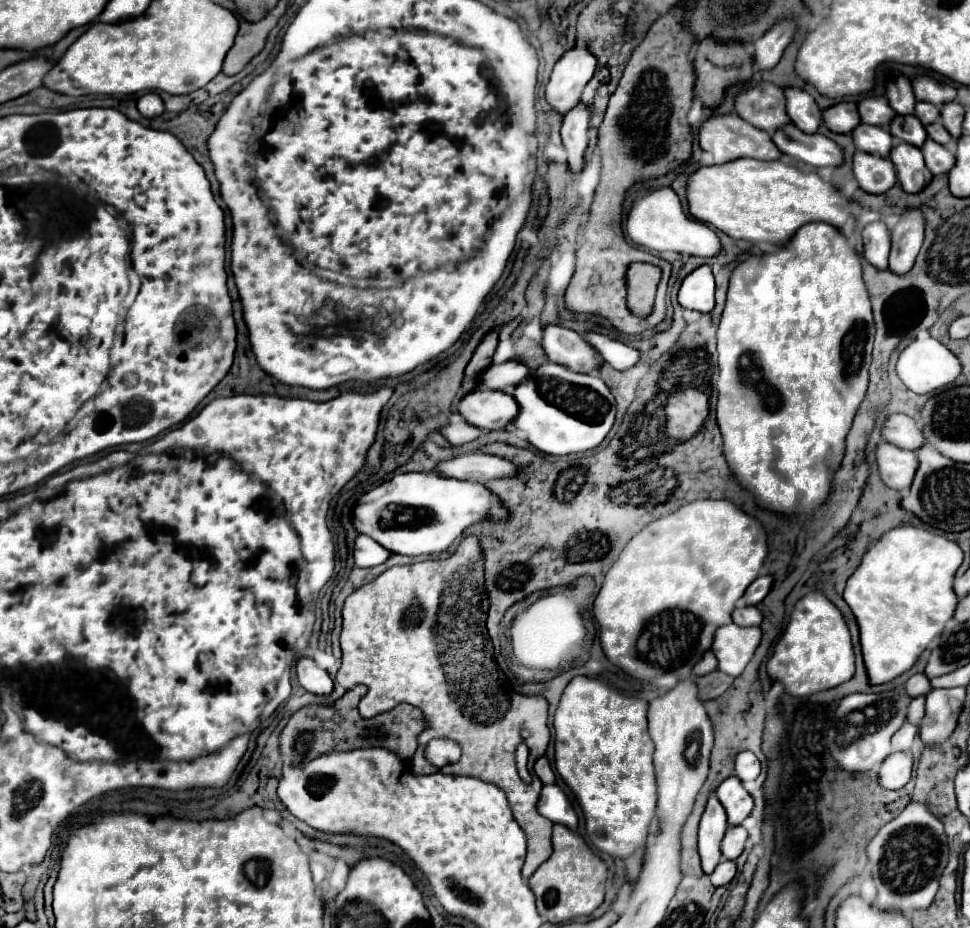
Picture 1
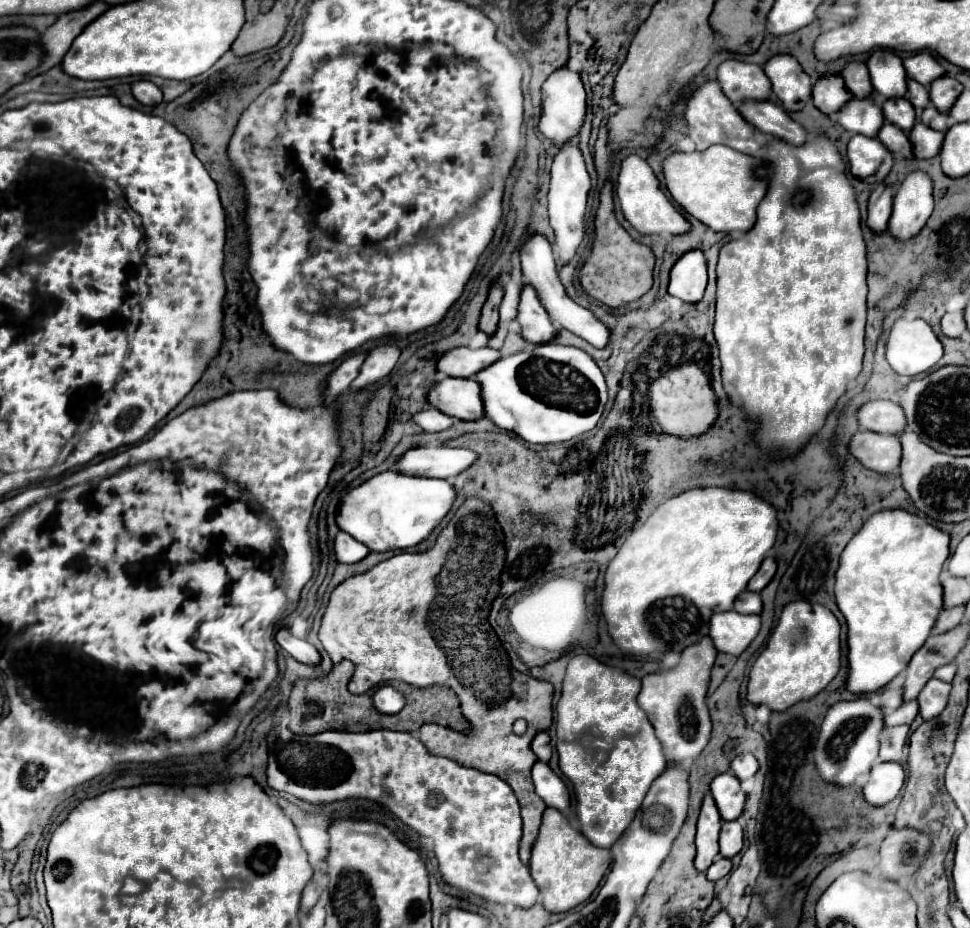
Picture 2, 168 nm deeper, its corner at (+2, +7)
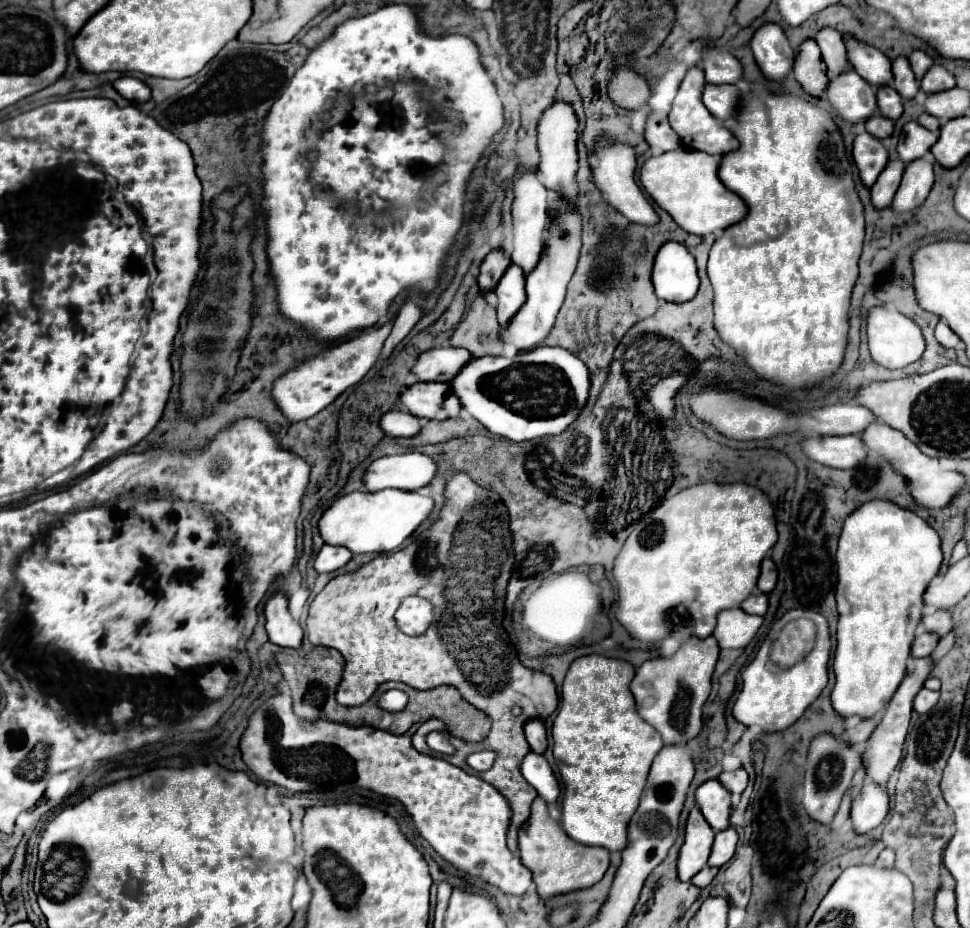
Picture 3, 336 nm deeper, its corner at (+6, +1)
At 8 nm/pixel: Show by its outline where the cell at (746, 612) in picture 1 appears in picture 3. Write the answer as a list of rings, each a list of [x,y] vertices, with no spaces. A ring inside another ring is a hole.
[[[754,592],[750,598],[746,598],[746,602],[742,602],[740,606],[742,610],[746,610],[748,614],[758,614],[764,616],[768,610],[768,594],[762,592]]]

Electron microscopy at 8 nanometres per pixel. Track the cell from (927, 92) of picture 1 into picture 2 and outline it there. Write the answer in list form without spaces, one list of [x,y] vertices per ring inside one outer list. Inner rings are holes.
[[[928,52],[908,56],[904,60],[904,68],[908,72],[908,78],[920,82],[922,86],[930,86],[934,80],[946,76],[946,70],[942,68],[942,64]]]

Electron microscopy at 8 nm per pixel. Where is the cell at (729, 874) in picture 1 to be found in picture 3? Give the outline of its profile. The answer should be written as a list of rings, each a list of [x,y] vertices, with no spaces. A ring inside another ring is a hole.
[[[704,866],[690,882],[694,884],[694,886],[698,886],[698,888],[706,888],[710,882],[712,882],[712,878],[716,876],[716,872],[718,872],[718,868],[710,868],[710,866]]]

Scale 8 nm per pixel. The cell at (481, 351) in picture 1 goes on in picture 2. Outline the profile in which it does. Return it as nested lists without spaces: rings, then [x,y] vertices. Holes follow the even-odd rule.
[[[496,282],[490,288],[490,296],[482,308],[482,318],[480,318],[480,332],[484,332],[486,336],[494,336],[496,332],[500,302],[502,302],[502,286]]]

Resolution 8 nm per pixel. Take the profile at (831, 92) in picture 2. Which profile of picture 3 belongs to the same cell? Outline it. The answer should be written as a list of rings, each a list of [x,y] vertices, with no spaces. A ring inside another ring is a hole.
[[[804,40],[800,44],[792,72],[802,88],[814,96],[818,96],[830,82],[826,74],[826,64],[822,62],[818,44],[814,40]]]

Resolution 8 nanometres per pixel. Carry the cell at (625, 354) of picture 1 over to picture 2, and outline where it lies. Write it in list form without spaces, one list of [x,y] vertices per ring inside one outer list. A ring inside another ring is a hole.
[[[544,236],[528,238],[524,242],[522,250],[520,250],[520,260],[522,260],[522,274],[524,274],[522,278],[524,278],[524,284],[530,284],[538,292],[538,298],[540,298],[542,306],[546,308],[546,312],[550,314],[550,318],[554,320],[554,324],[558,328],[564,328],[564,330],[584,338],[594,348],[606,348],[610,344],[612,332],[608,330],[608,326],[604,322],[600,322],[588,308],[582,308],[574,300],[568,300],[568,294],[564,292],[564,286],[562,286],[562,282],[558,278],[554,248],[552,248],[552,244]]]

